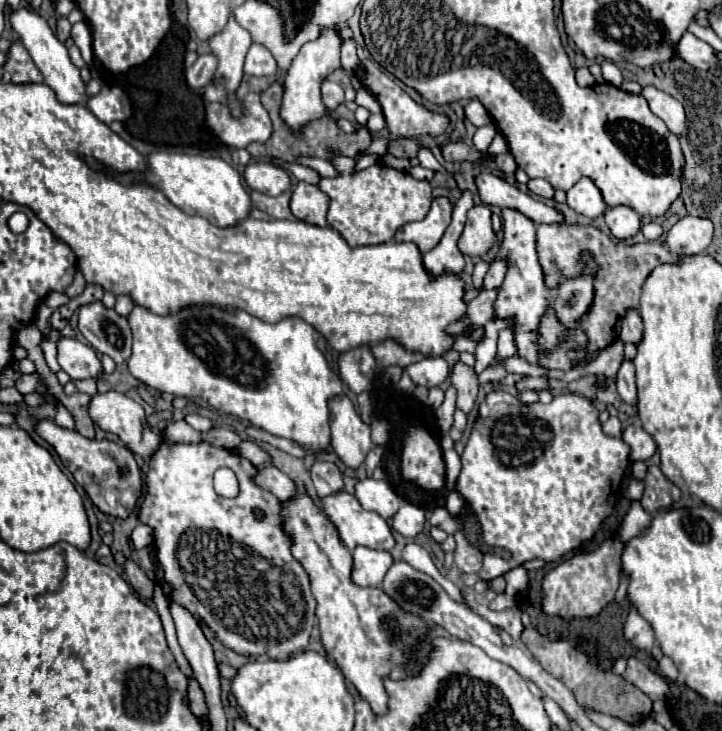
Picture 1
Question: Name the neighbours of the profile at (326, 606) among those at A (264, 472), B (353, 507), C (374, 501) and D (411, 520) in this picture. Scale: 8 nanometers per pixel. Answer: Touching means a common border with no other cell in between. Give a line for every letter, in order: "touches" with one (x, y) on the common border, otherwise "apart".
A: touches (289, 497)
B: touches (335, 527)
C: apart
D: apart

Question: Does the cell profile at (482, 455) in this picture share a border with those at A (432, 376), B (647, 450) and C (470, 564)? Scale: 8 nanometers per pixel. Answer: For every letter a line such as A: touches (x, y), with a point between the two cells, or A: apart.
A: apart
B: touches (628, 446)
C: touches (482, 564)

